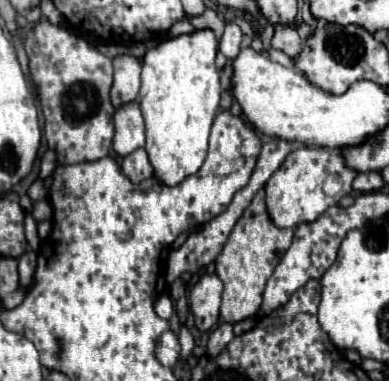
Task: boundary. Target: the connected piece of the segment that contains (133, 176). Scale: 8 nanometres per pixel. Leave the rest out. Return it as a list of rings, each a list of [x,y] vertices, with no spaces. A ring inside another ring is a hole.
[[[138,149],[130,155],[124,157],[122,161],[122,173],[132,181],[132,183],[142,183],[146,179],[152,177],[152,167],[150,167],[150,161],[148,161],[148,155],[144,149]]]

